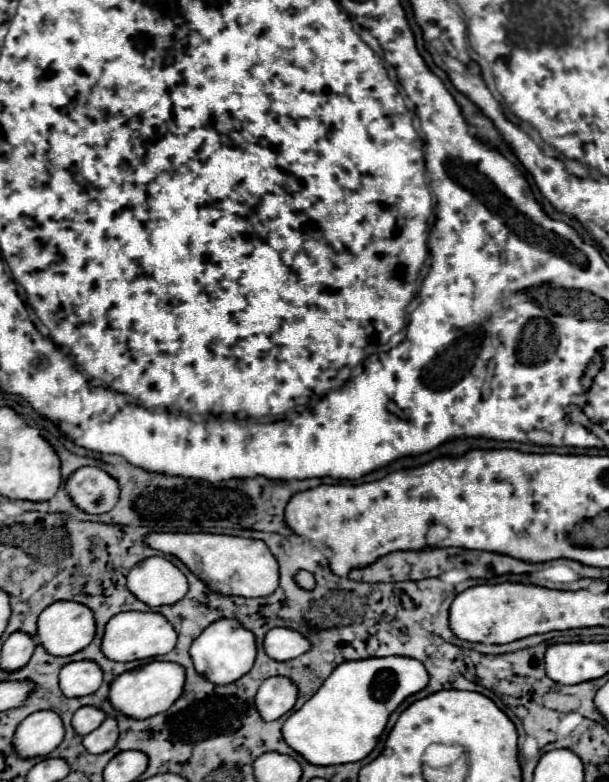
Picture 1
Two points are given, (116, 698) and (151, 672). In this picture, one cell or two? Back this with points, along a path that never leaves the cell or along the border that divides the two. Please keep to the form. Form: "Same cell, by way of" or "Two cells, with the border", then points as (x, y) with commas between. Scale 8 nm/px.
Same cell, by way of (134, 688)

